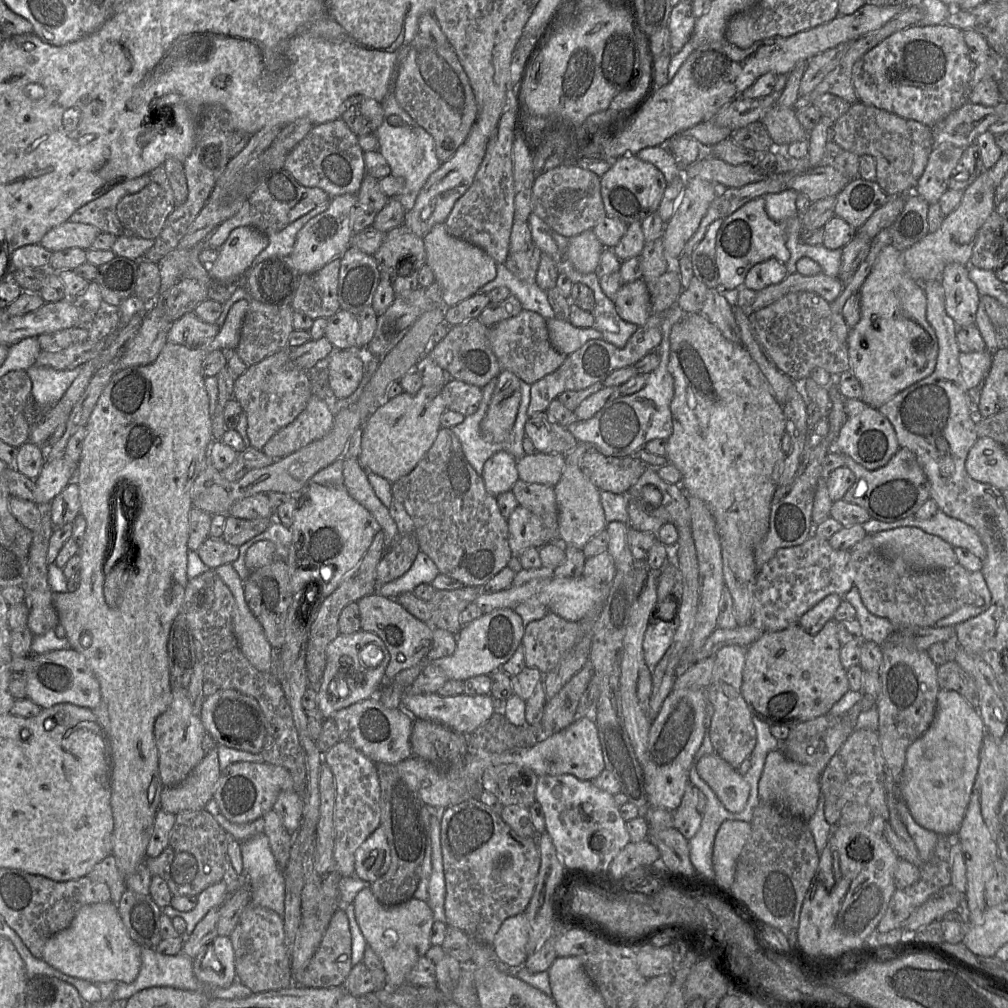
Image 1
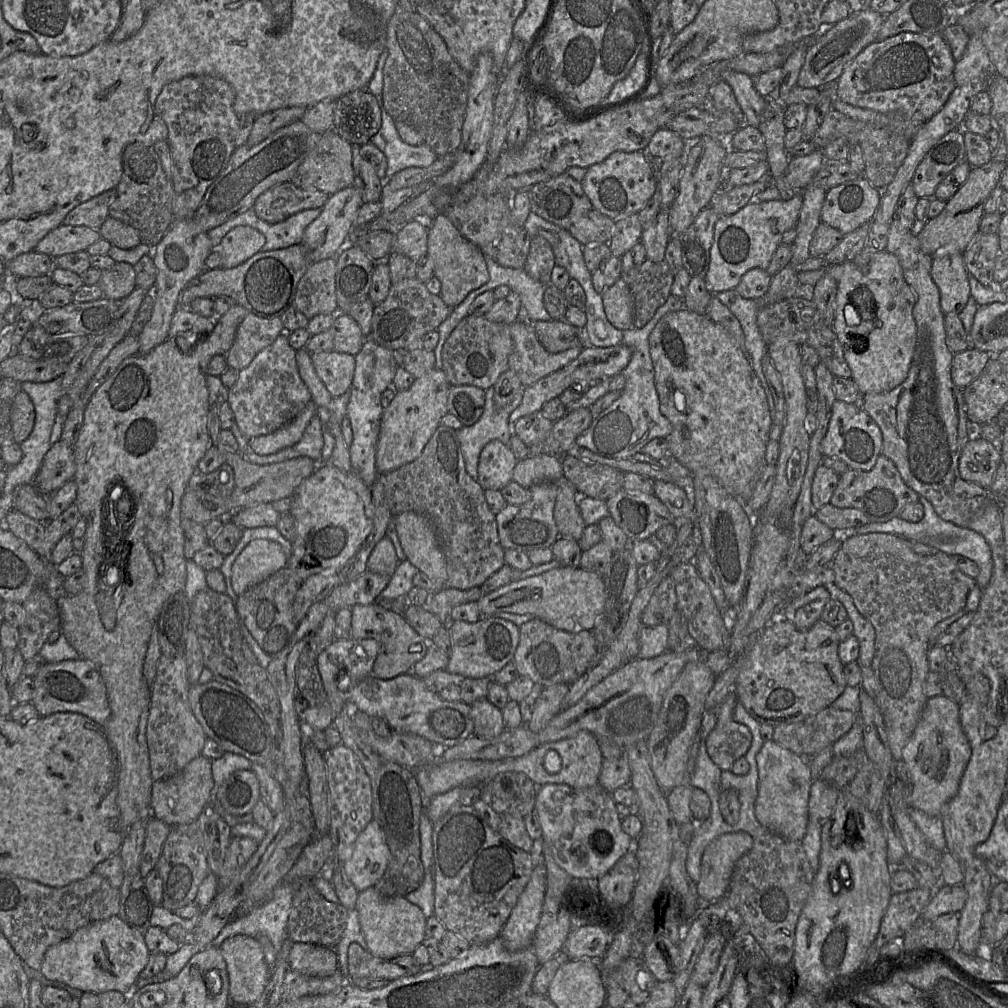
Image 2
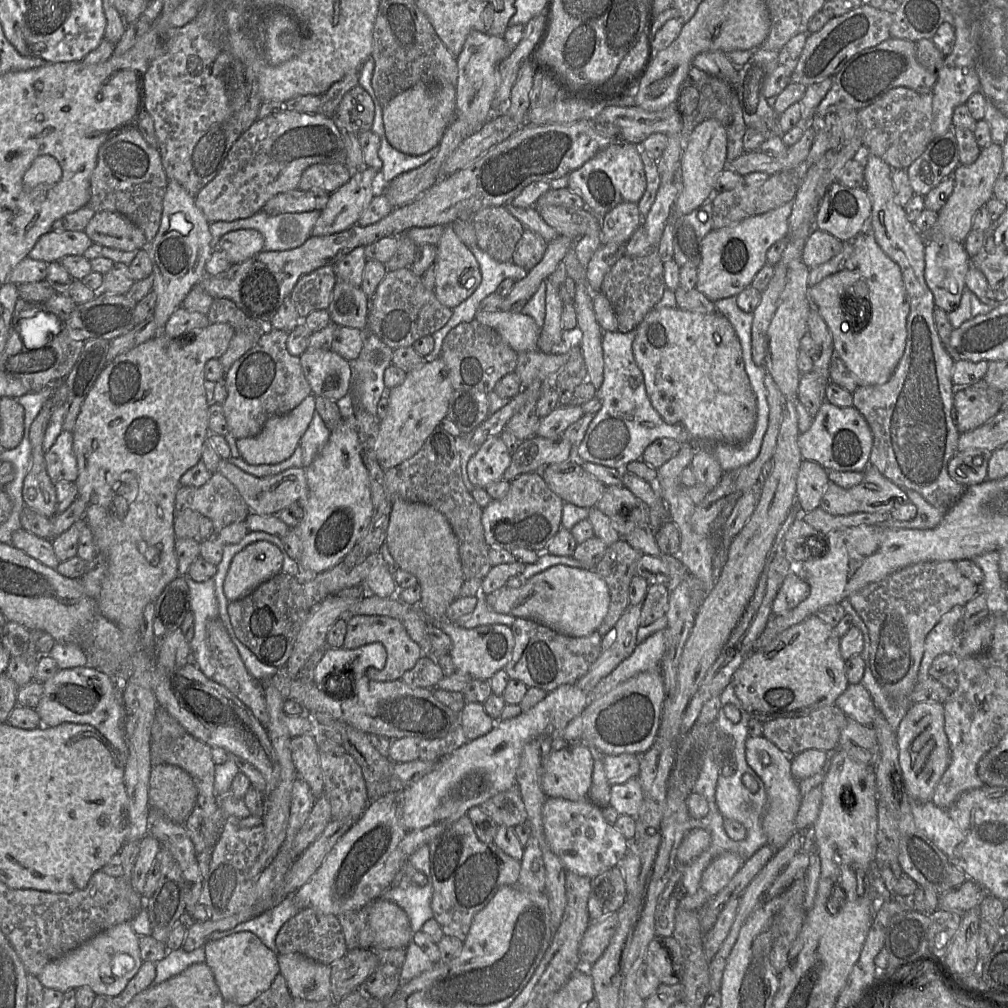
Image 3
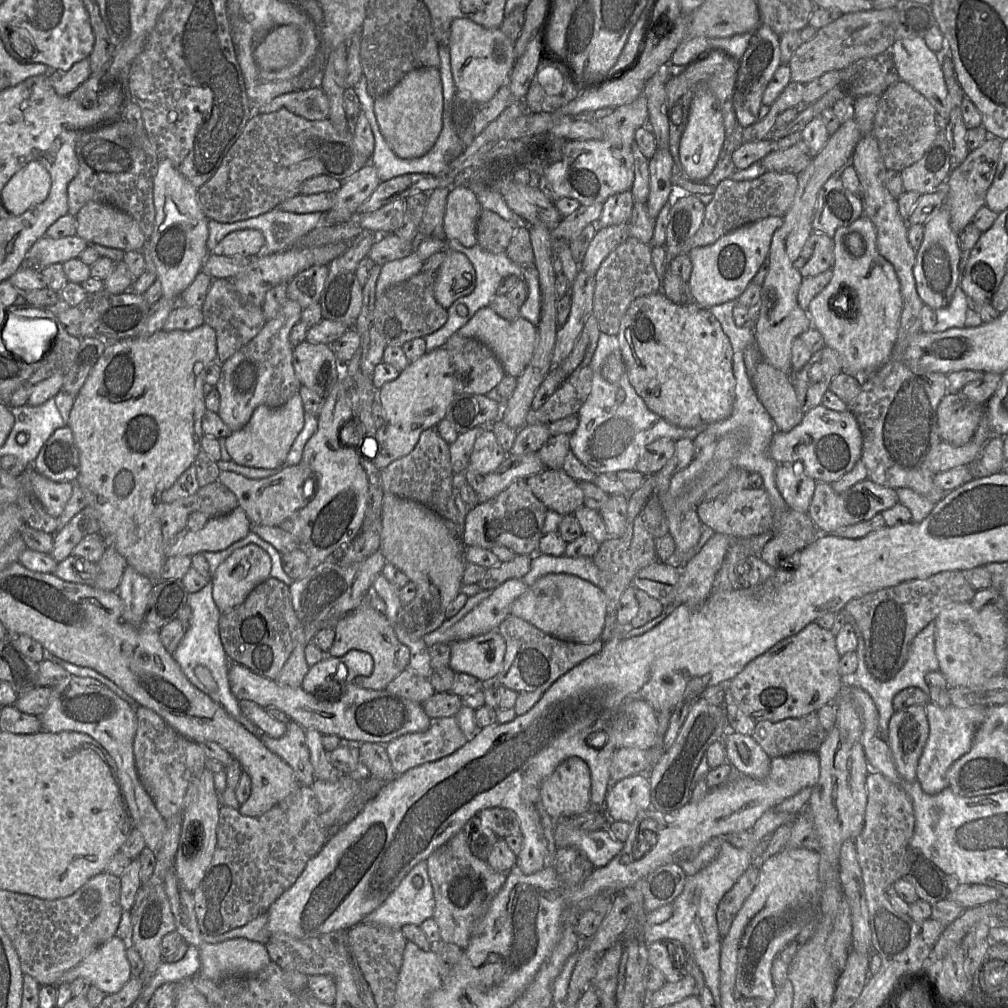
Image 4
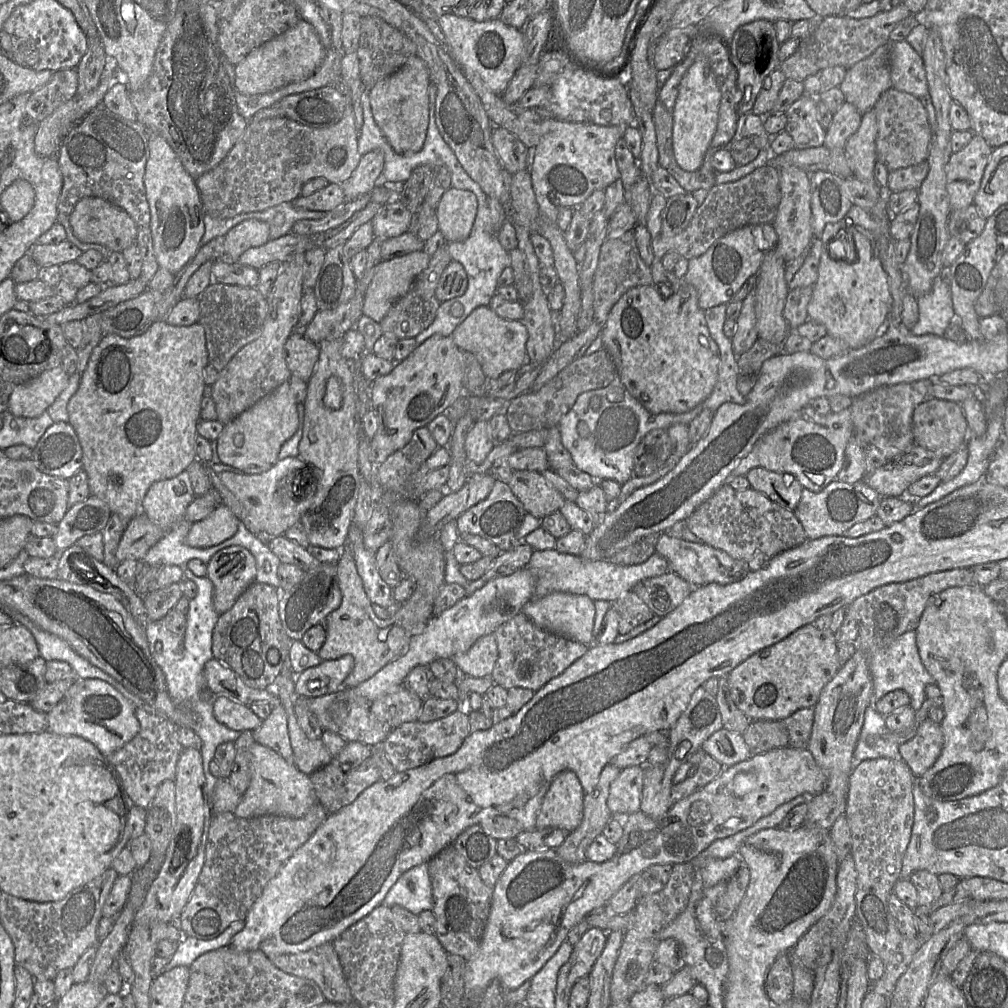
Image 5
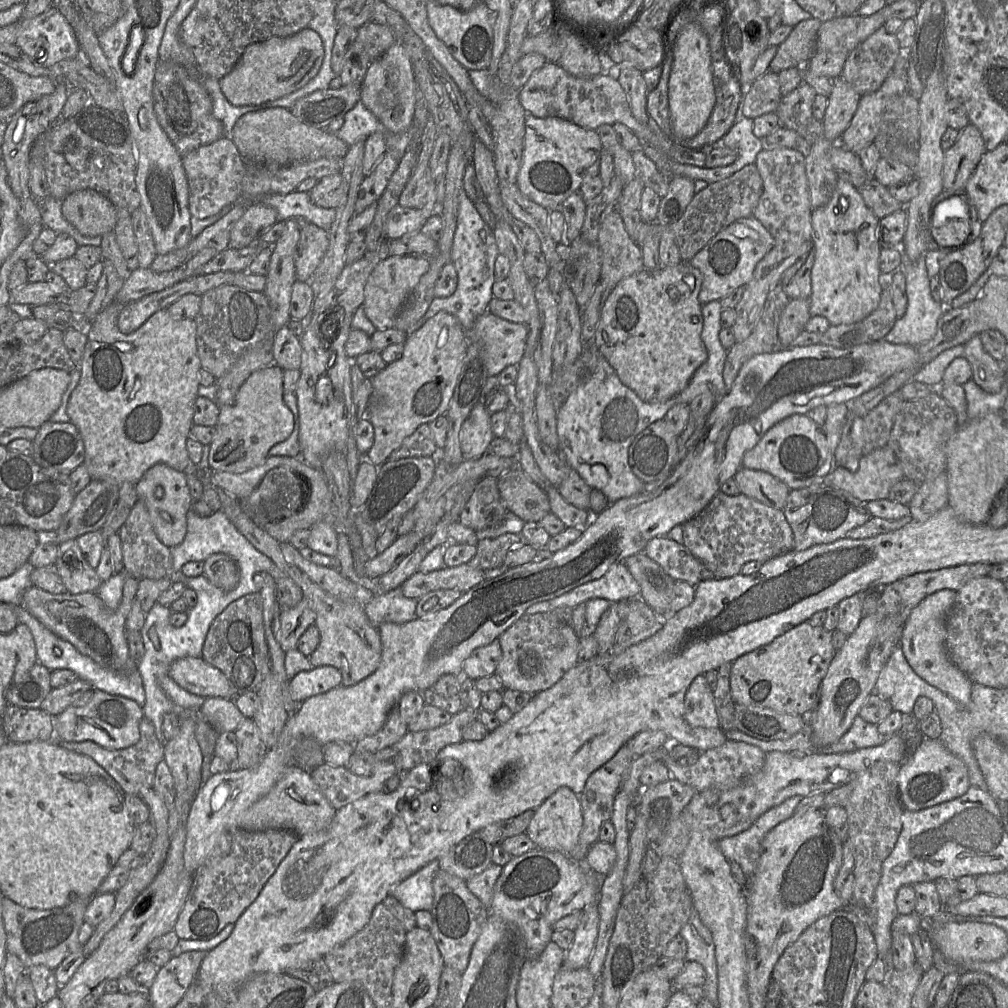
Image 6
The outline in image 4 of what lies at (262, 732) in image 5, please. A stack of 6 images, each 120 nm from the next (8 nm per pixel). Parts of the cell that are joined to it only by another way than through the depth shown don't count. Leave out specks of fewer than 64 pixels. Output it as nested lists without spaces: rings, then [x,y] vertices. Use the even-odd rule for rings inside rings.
[[[293,720],[286,725],[287,729],[282,737],[273,738],[263,732],[260,740],[289,764],[301,785],[312,786],[316,778],[307,746],[306,730]]]

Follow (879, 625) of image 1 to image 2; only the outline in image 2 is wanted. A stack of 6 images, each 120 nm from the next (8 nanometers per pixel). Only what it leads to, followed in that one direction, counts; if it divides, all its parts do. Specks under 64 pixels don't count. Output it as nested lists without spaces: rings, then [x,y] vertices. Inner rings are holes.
[[[836,589],[832,599],[841,602],[848,614],[848,619],[853,623],[853,634],[859,641],[860,653],[857,662],[860,667],[869,667],[875,652],[875,629],[873,625],[861,615],[854,605],[852,597],[845,591]]]

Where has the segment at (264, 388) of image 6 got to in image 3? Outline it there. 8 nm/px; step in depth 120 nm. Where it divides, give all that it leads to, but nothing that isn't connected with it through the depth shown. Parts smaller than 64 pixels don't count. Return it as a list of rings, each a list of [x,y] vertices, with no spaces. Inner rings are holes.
[[[311,394],[290,412],[268,419],[258,435],[236,439],[240,457],[250,465],[278,464],[283,462],[294,453],[315,412],[315,396]]]

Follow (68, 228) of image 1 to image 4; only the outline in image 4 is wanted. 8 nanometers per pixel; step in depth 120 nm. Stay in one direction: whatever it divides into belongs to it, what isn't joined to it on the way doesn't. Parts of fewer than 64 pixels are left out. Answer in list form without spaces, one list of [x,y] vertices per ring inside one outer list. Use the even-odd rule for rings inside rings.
[[[44,235],[27,252],[27,262],[30,267],[42,270],[51,264],[77,258],[86,247],[88,242],[77,235],[59,239]]]

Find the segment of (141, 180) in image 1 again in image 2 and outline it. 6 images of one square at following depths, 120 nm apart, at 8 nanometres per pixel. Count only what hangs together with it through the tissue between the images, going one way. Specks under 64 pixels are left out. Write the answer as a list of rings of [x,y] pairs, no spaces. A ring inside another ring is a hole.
[[[110,189],[77,205],[65,216],[62,224],[87,226],[99,230],[109,216],[109,205],[114,201],[116,190]]]

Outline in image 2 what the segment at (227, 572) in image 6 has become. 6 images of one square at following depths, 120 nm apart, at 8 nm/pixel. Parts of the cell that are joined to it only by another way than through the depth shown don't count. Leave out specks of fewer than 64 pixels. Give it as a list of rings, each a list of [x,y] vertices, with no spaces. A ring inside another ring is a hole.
[[[263,538],[252,540],[233,563],[231,584],[234,593],[239,596],[287,567],[287,562],[288,557],[278,542]]]

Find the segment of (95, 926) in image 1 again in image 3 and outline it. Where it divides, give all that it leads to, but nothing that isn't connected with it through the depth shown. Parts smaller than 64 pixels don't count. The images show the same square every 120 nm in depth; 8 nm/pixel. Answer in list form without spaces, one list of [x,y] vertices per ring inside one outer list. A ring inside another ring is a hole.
[[[130,922],[114,925],[46,964],[37,977],[44,988],[59,990],[62,993],[87,986],[96,995],[106,998],[118,996],[143,964],[139,938]]]

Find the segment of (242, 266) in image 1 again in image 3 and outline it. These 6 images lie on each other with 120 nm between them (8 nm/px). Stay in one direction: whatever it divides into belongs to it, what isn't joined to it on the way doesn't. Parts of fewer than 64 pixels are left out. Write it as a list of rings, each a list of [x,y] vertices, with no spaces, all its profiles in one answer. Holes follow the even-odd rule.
[[[239,229],[224,234],[219,250],[225,251],[232,264],[242,263],[264,248],[264,236],[255,229]]]

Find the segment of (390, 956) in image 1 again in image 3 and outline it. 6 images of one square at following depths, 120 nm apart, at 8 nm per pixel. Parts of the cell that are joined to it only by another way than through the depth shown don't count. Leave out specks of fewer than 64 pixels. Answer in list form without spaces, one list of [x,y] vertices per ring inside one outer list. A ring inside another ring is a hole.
[[[376,899],[367,907],[368,925],[373,936],[373,947],[407,948],[413,932],[405,911],[395,903]]]

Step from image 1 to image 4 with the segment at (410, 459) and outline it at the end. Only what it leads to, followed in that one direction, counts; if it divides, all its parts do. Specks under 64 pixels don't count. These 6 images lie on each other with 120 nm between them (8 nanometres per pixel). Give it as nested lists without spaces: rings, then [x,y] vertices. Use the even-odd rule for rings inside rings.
[[[445,347],[426,352],[400,372],[399,376],[385,383],[377,391],[377,401],[384,410],[384,423],[377,429],[379,453],[372,462],[379,469],[408,455],[416,446],[420,434],[446,417],[448,406],[455,396],[455,377],[451,357]]]

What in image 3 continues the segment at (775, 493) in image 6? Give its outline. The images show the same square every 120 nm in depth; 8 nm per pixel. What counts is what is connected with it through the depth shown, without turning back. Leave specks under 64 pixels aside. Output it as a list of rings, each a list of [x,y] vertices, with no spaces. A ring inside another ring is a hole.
[[[803,459],[796,480],[796,504],[801,513],[819,508],[828,483],[826,469],[816,462]]]

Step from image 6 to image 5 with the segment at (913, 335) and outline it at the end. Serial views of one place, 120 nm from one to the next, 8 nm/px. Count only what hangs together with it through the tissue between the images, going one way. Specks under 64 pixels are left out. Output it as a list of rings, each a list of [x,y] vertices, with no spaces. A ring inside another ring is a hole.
[[[944,271],[934,279],[931,291],[916,300],[919,318],[910,329],[912,334],[943,336],[949,325],[956,321],[950,285]]]

